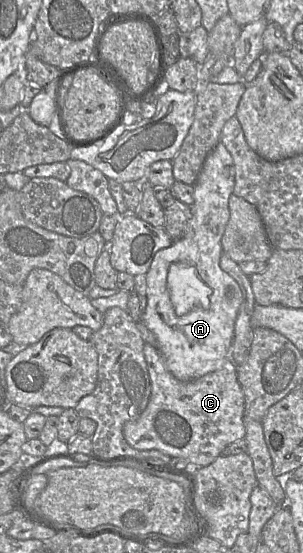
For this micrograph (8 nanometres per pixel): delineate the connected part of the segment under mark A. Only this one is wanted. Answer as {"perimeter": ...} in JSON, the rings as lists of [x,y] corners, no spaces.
{"perimeter":[[[222,142],[208,154],[194,183],[192,218],[185,235],[168,247],[159,250],[142,280],[147,296],[147,306],[142,316],[143,323],[157,339],[157,349],[167,369],[181,381],[192,381],[222,367],[229,358],[235,321],[243,293],[238,283],[220,267],[223,253],[222,236],[229,221],[229,197],[235,184],[235,166],[232,155]]]}

